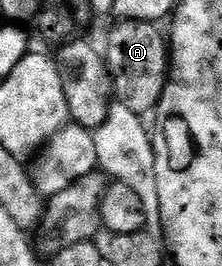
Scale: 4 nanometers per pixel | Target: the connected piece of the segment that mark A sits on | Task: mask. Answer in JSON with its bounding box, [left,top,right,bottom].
[105,20,169,116]

